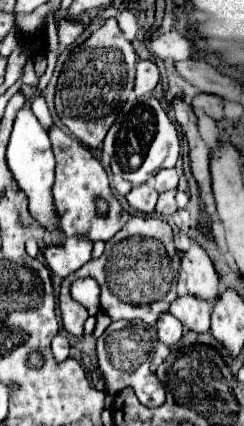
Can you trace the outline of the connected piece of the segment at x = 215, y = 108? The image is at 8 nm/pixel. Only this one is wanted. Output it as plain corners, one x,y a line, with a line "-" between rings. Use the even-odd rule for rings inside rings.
201,93
195,97
193,101
193,107
199,107
203,109
209,117
213,117
215,121
221,121
225,115
223,115
223,107
225,107
225,101
217,95
207,95
207,93

